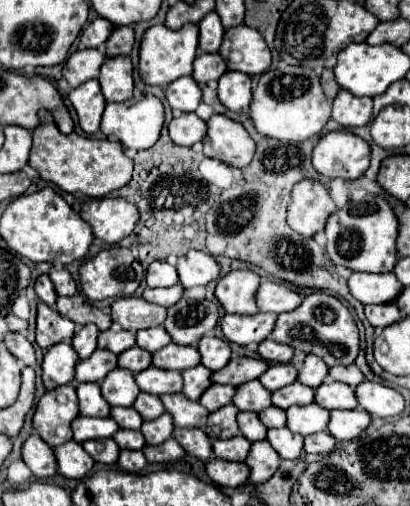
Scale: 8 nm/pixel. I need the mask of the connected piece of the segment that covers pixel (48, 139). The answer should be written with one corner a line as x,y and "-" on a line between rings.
40,110
40,124
34,128
34,146
32,146
28,164
40,174
40,178
54,182
60,190
70,194
84,194
90,198
102,198
110,192
122,188
132,178
132,160
124,154
122,144
114,140
98,140
98,138
86,138
76,132
62,134
50,112

